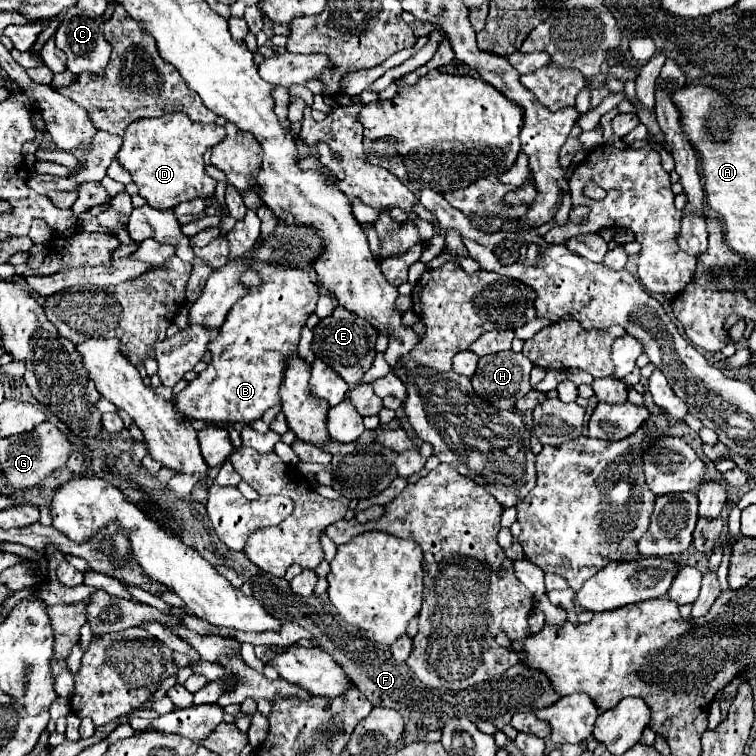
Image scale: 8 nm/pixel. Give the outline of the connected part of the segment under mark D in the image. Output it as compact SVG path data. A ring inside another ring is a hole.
M183 112L143 118L125 130L117 158L121 166L129 170L133 182L139 186L139 196L143 196L151 208L173 210L181 202L215 196L217 182L205 174L203 154L221 142L223 136L223 126L191 122Z

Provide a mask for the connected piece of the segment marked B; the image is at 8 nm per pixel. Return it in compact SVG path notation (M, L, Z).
M255 256L251 258L251 268L259 274L261 284L235 302L207 346L211 352L209 366L177 394L177 408L191 420L207 426L211 422L251 424L279 402L279 386L287 368L285 360L289 354L297 354L301 330L319 300L317 282L311 272L283 264L267 264Z

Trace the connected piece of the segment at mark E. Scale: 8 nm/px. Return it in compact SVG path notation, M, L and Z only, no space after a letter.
M337 306L335 312L321 320L315 330L313 330L313 352L319 360L323 360L325 364L329 364L347 384L357 384L363 374L371 368L373 364L373 358L375 358L375 342L377 342L377 332L375 328L367 322L367 320L361 320L357 316L353 316L351 312L347 312L345 308Z

